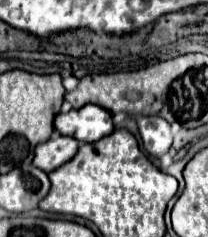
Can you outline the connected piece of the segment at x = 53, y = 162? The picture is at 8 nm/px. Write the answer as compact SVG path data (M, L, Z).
M52 136L50 140L36 146L34 164L44 172L52 172L58 166L72 160L78 152L78 140L72 136Z

